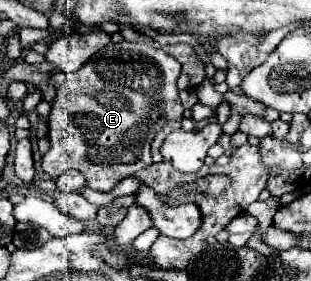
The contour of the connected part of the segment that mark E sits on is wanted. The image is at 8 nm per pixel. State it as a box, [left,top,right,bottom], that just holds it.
[42,43,182,191]

